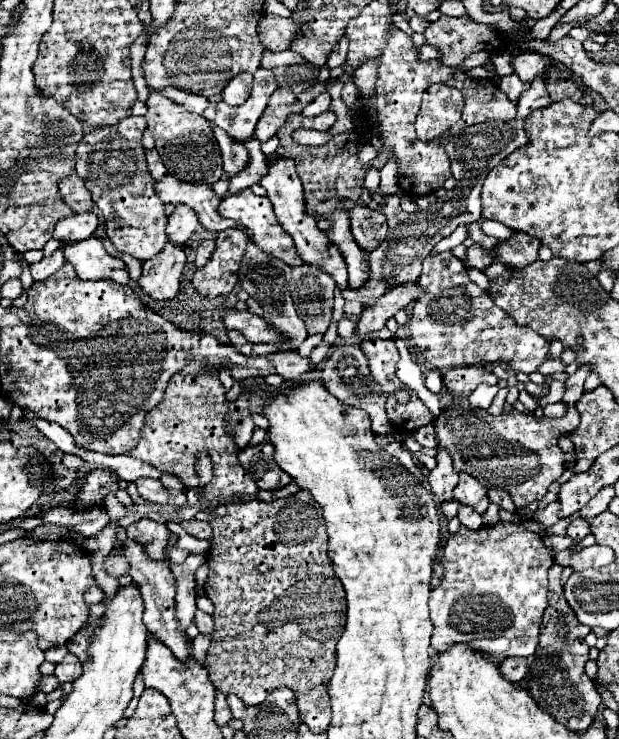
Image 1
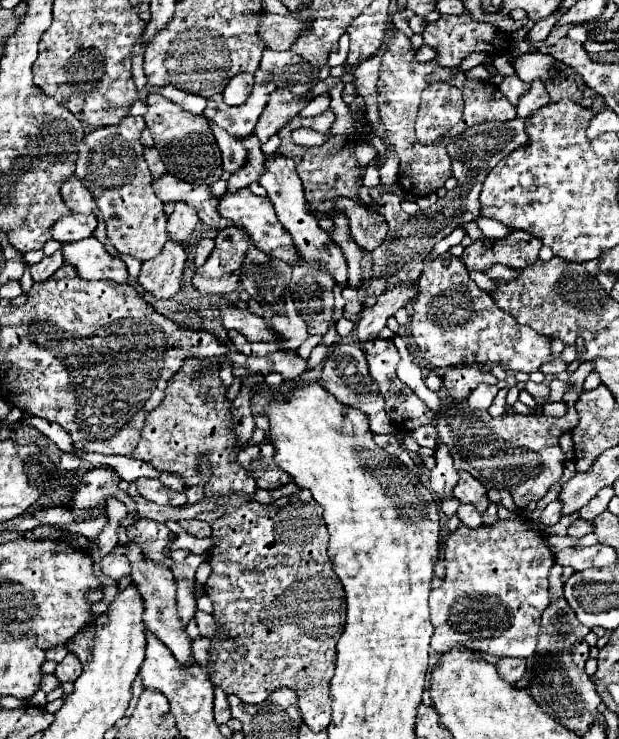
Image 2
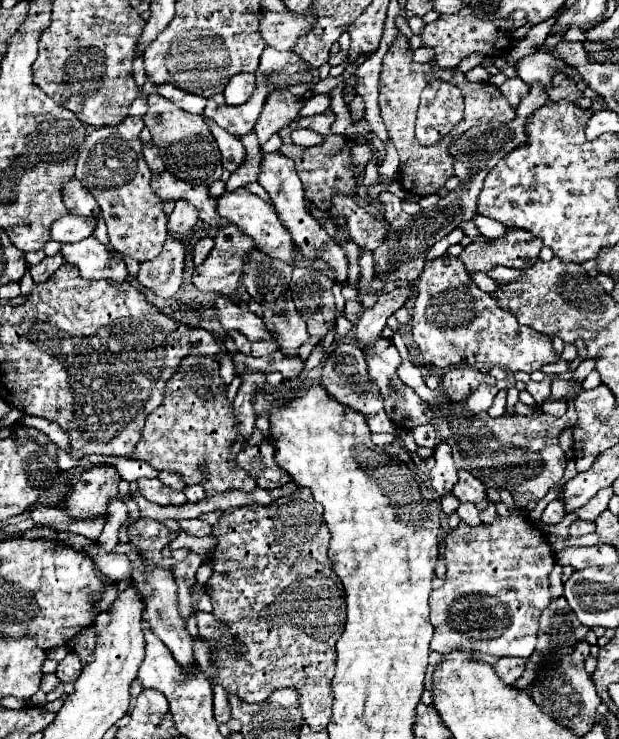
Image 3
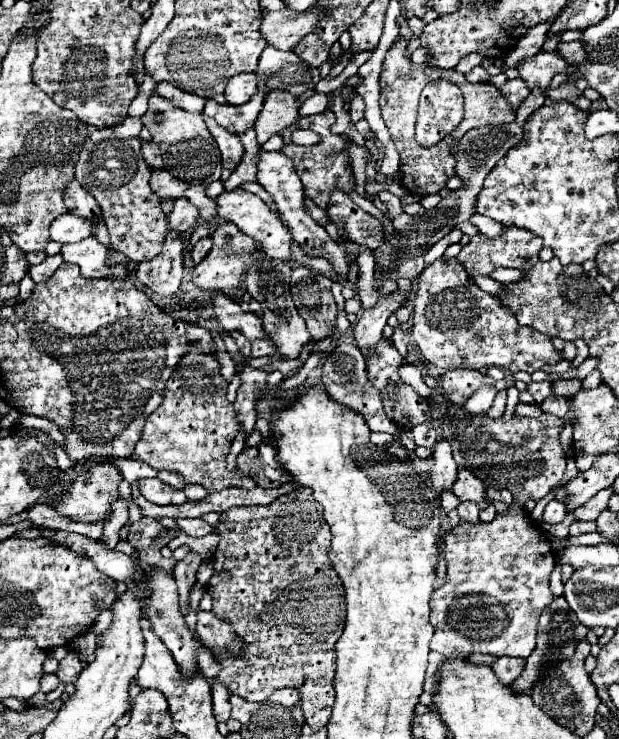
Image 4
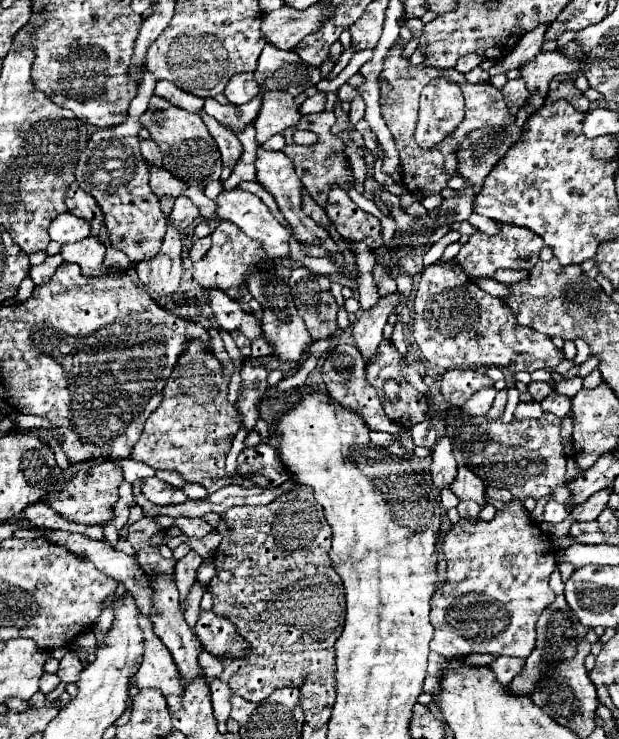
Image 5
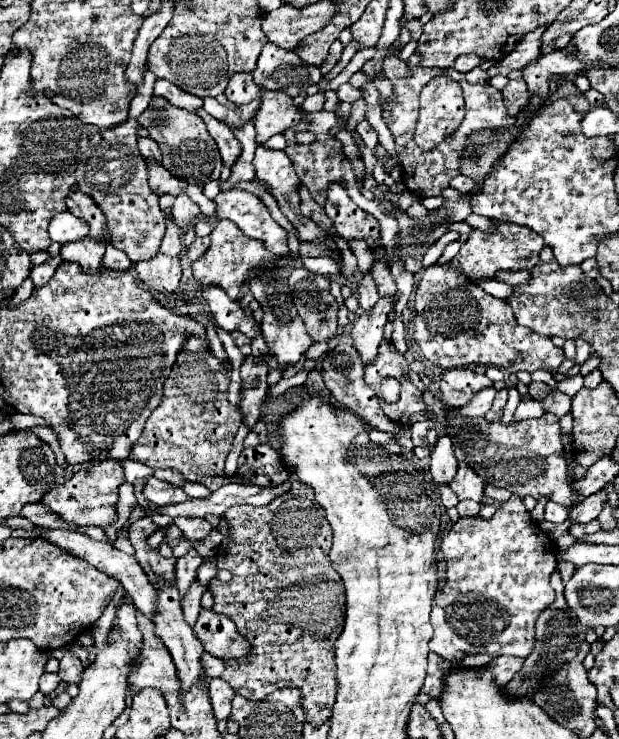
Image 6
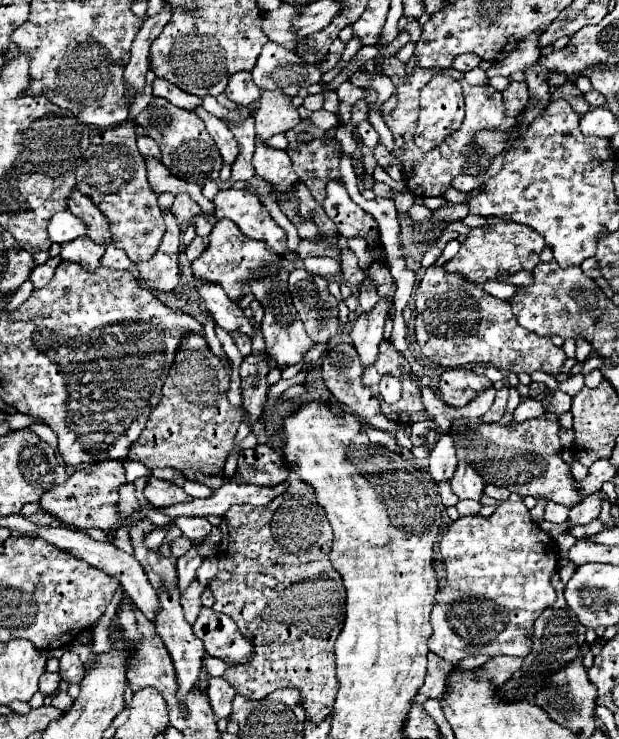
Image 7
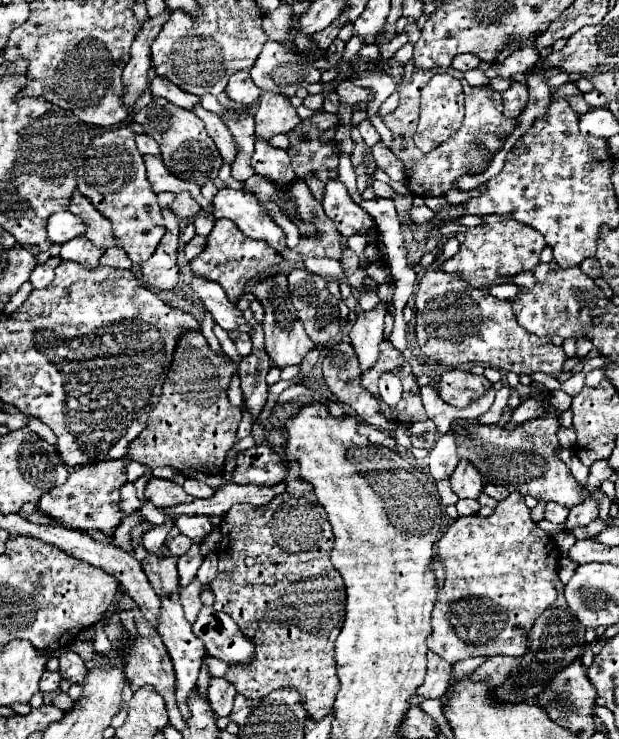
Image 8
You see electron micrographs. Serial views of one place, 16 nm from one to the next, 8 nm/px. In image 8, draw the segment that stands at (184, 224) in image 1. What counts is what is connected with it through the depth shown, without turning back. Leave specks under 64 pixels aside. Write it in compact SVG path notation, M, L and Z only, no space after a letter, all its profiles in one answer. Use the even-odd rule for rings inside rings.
M188 192L176 194L176 198L174 198L174 202L172 202L172 210L176 212L180 224L186 224L190 218L194 218L194 216L198 216L198 214L204 212L204 210L200 208L200 204L196 204L196 200L192 200L192 198L188 196Z

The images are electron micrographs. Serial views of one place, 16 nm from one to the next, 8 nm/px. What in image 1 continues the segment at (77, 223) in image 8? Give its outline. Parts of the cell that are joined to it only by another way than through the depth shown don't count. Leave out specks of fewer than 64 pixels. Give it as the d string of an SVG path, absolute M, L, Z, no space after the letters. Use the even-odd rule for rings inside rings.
M74 214L74 216L66 216L64 220L58 220L52 234L60 242L66 242L66 240L76 242L76 240L90 238L96 226L98 226L96 214Z

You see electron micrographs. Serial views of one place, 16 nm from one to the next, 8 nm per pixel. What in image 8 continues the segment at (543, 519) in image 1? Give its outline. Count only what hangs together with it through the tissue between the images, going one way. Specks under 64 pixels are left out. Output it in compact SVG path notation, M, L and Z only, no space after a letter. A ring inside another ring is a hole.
M556 502L546 504L546 514L544 514L546 520L550 520L554 524L562 524L566 520L566 516L568 516L568 510L564 510L560 504L556 504Z

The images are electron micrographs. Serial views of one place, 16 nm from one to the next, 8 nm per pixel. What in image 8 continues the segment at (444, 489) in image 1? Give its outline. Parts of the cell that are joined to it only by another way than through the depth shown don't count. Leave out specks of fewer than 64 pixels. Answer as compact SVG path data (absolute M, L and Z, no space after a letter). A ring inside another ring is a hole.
M448 432L438 438L434 448L430 450L430 474L440 480L454 472L458 466L458 452L456 452L456 434Z

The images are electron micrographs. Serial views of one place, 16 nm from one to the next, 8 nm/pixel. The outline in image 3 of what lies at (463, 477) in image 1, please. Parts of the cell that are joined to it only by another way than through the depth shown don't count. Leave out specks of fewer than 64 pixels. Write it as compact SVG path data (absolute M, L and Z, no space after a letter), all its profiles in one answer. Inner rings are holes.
M458 470L458 482L454 484L452 494L460 502L474 502L474 504L478 504L478 510L484 510L488 506L484 484L476 476L472 476L468 470Z

